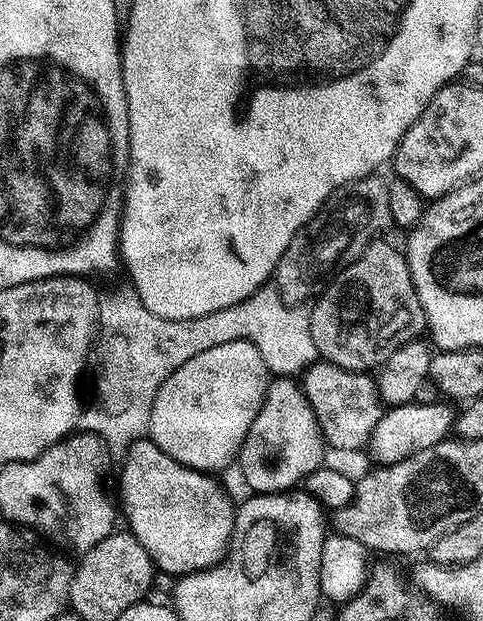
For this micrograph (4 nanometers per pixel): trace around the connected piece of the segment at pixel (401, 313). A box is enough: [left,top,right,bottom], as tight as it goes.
[309,238,427,373]

